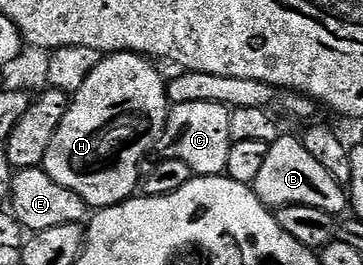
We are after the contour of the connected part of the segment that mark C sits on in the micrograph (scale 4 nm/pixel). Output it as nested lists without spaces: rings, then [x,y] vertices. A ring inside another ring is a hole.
[[[181,103],[171,105],[167,126],[161,135],[157,153],[162,160],[181,159],[196,177],[217,177],[226,174],[232,139],[229,123],[232,110],[221,103]]]

